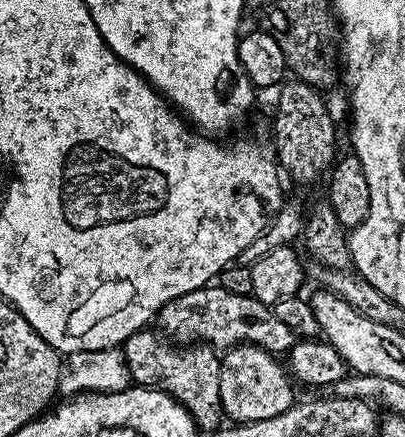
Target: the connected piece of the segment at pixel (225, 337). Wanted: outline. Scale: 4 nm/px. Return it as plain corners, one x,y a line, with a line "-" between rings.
204,287
189,291
159,308
157,325
172,342
186,347
202,343
219,351
226,351
233,345
256,345
276,355
285,355
294,347
295,333
282,319
277,319
270,304
234,293
231,289

